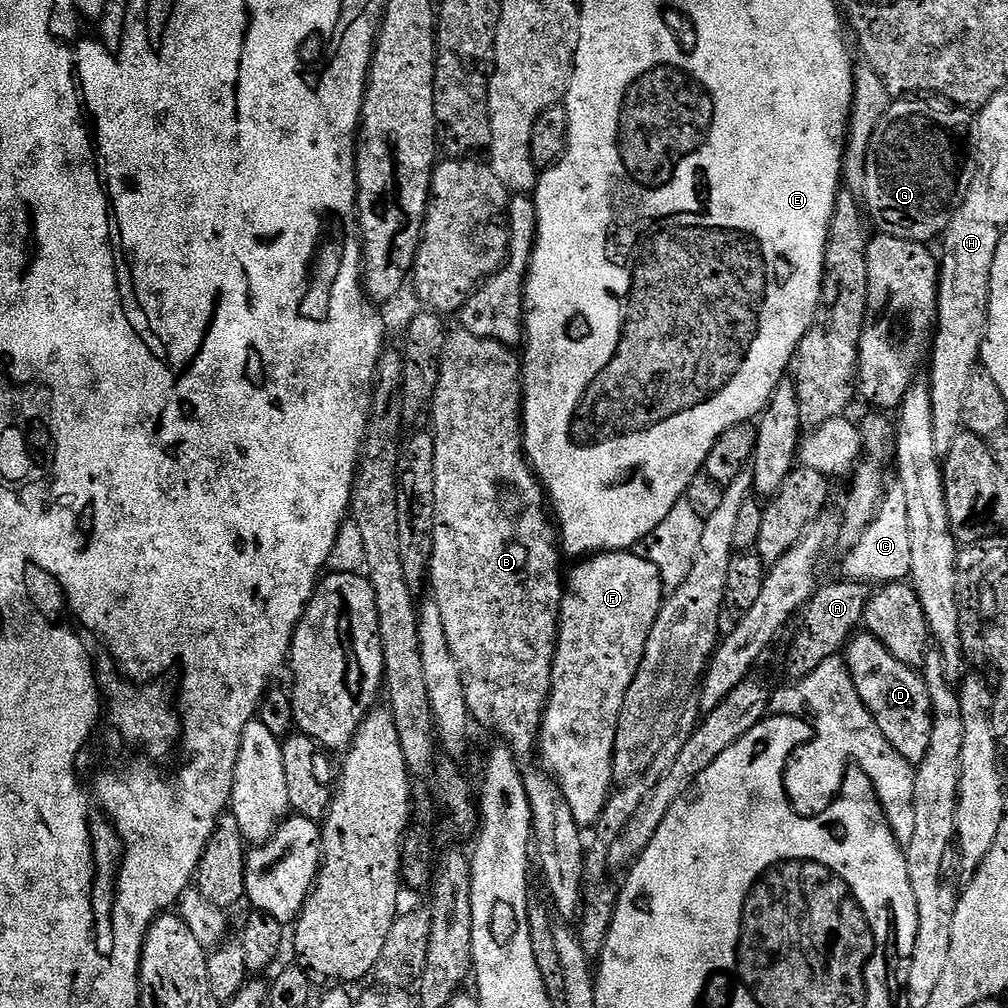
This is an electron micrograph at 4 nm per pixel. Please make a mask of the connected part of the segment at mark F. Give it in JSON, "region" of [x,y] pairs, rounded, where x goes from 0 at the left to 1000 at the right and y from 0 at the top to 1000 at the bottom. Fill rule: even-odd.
{"region":[[[604,546],[594,550],[584,551],[576,555],[575,560],[567,567],[567,576],[564,574],[562,579],[560,596],[556,599],[556,621],[554,624],[554,634],[552,636],[552,653],[548,660],[548,688],[544,696],[544,701],[540,708],[538,719],[538,733],[534,738],[534,746],[540,749],[542,757],[548,761],[547,769],[553,778],[556,779],[556,787],[562,792],[565,804],[569,808],[572,817],[582,819],[590,818],[599,806],[599,801],[603,791],[609,782],[609,771],[607,769],[607,749],[611,747],[611,725],[615,715],[615,705],[621,692],[621,685],[625,685],[625,677],[633,669],[633,661],[639,652],[641,637],[645,633],[645,625],[655,608],[655,600],[661,594],[661,584],[653,569],[653,562],[649,562],[637,550],[632,550],[627,546]]]}

